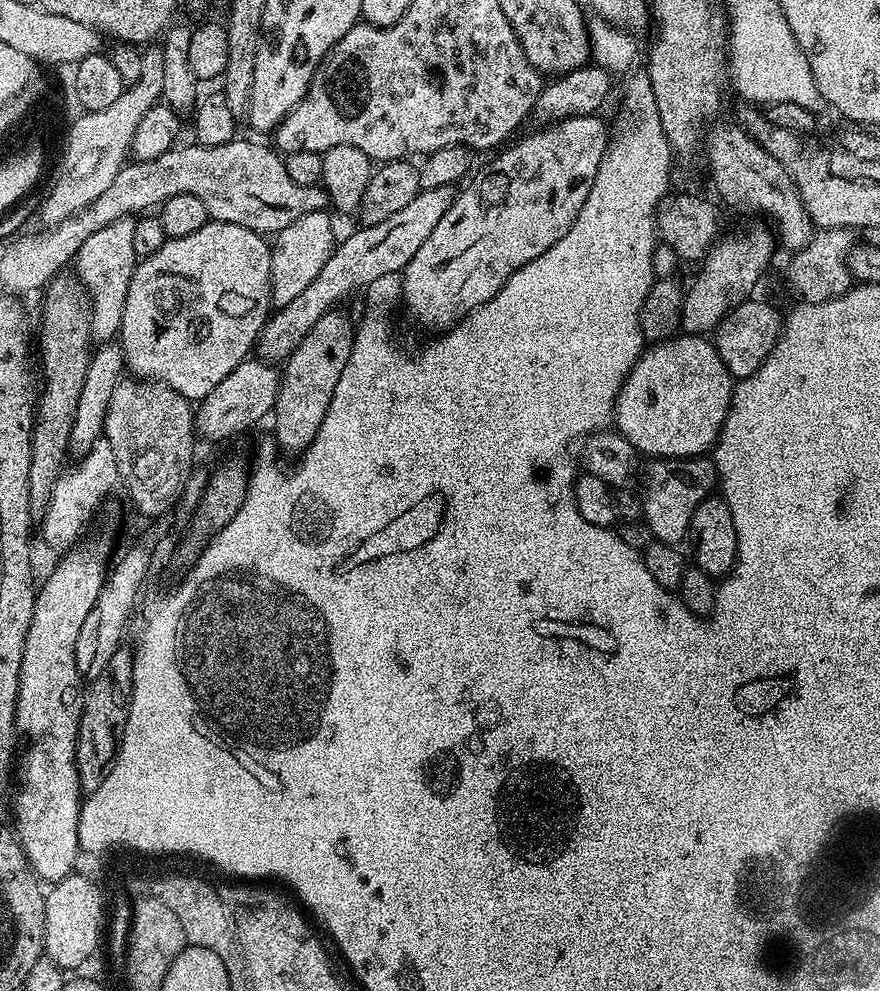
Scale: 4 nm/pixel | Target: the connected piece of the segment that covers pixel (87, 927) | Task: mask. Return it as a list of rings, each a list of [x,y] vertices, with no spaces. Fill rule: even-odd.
[[[73,874],[64,880],[57,880],[47,889],[44,897],[44,951],[57,966],[65,970],[75,970],[81,961],[101,947],[100,935],[104,932],[104,896],[100,888],[88,876]]]

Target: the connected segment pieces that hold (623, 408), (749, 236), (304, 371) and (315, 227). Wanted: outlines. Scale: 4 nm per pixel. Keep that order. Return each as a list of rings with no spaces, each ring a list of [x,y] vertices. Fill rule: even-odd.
[[[672,338],[663,342],[656,342],[647,350],[641,352],[639,360],[630,370],[630,374],[624,379],[624,385],[620,387],[620,393],[616,396],[616,406],[614,409],[614,428],[620,435],[630,442],[630,446],[636,449],[637,453],[643,454],[648,458],[659,458],[662,460],[686,460],[690,456],[705,455],[720,439],[720,431],[724,425],[724,419],[728,413],[728,407],[732,401],[732,390],[734,381],[732,375],[726,370],[722,358],[716,352],[716,345],[711,339],[707,339],[704,344],[676,344]]]
[[[748,228],[741,236],[728,236],[726,238],[724,236],[712,244],[702,260],[704,269],[697,274],[696,281],[692,285],[687,285],[684,294],[684,309],[680,315],[680,328],[685,333],[711,333],[720,325],[722,318],[726,318],[726,314],[730,314],[730,310],[737,308],[743,300],[749,299],[755,293],[752,291],[755,290],[756,283],[763,278],[764,271],[767,270],[768,263],[772,260],[772,240],[774,244],[774,236],[769,229],[768,232],[764,228]]]
[[[330,310],[318,318],[306,338],[302,338],[288,359],[283,361],[274,417],[276,440],[288,452],[299,453],[318,434],[318,426],[322,426],[322,418],[326,418],[330,398],[334,398],[334,386],[338,386],[338,378],[350,358],[354,324],[336,311],[340,310]]]
[[[324,210],[302,214],[302,218],[290,222],[290,226],[275,233],[270,262],[273,309],[285,308],[287,304],[294,302],[294,298],[298,298],[298,294],[302,294],[302,290],[306,290],[306,286],[310,286],[310,282],[318,278],[322,266],[326,266],[326,262],[331,258],[338,236],[332,233],[332,220],[327,216],[328,214]]]

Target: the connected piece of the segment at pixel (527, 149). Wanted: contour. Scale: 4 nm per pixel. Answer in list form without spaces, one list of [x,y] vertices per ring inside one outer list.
[[[596,114],[570,116],[567,120],[545,123],[545,128],[522,137],[517,144],[509,143],[499,153],[501,164],[497,172],[478,177],[465,192],[457,195],[450,210],[442,214],[442,222],[434,226],[430,238],[422,242],[418,254],[410,258],[402,273],[403,307],[408,307],[409,314],[422,327],[439,330],[456,327],[477,306],[490,302],[494,294],[503,290],[504,283],[519,268],[526,266],[526,262],[538,258],[538,254],[546,254],[546,250],[550,250],[566,230],[570,230],[590,194],[590,186],[594,186],[598,166],[608,149],[610,132],[604,129],[600,118]]]

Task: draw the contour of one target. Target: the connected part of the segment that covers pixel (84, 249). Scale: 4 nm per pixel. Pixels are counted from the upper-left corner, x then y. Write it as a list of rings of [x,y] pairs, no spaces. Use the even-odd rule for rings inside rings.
[[[123,216],[120,220],[102,226],[102,230],[90,234],[74,258],[74,275],[84,285],[90,297],[90,323],[97,341],[108,342],[119,333],[122,310],[126,306],[126,290],[130,290],[130,278],[136,269],[138,258],[134,254],[134,226],[136,220]]]

